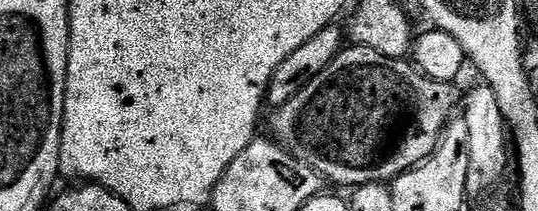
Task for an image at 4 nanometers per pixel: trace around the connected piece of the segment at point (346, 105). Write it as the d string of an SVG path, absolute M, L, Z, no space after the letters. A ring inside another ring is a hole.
M347 45L292 100L277 107L270 118L273 141L290 155L308 164L327 183L339 182L353 188L369 182L385 182L400 177L406 170L419 166L438 146L450 119L460 106L457 85L454 82L432 80L413 61L406 58L389 58L367 46Z

